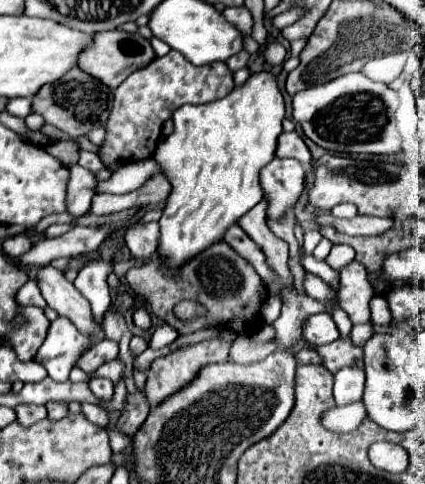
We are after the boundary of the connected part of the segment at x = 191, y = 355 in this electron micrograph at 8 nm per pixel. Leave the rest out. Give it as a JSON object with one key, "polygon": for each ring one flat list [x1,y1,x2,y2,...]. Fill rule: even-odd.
{"polygon":[[219,337,215,339,209,339,209,341,203,341,203,343,197,343,197,345,191,345,191,347,183,347,183,349,177,349,175,353,163,357,163,359,157,359,149,373,147,373,147,385,145,385,145,395,147,395,147,401,149,401,149,407,157,407,161,405,165,399,169,399,171,395,175,395,177,391,181,391,183,387,187,387,195,377,197,373,209,365,209,363,223,363,229,359,229,341,221,341]]}

